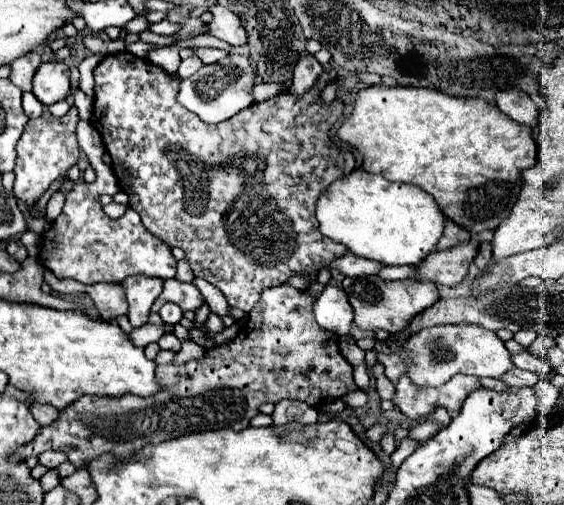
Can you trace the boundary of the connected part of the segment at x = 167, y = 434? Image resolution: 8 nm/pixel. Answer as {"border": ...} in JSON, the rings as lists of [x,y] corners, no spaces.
{"border":[[[287,284],[263,290],[259,302],[249,312],[249,322],[233,340],[217,346],[215,350],[209,350],[205,358],[189,360],[183,366],[157,364],[157,378],[161,384],[159,392],[145,398],[133,394],[125,394],[123,398],[83,396],[65,410],[61,410],[59,420],[55,420],[49,426],[43,426],[33,442],[21,446],[17,450],[19,460],[25,460],[31,454],[41,454],[45,450],[63,450],[75,468],[85,468],[87,462],[91,462],[91,458],[99,458],[99,454],[105,452],[115,454],[115,460],[127,460],[131,454],[135,454],[135,450],[141,450],[145,444],[167,442],[183,434],[219,428],[243,430],[249,426],[251,418],[259,414],[259,406],[265,402],[279,402],[283,398],[291,398],[307,402],[309,406],[319,406],[325,400],[343,398],[347,392],[357,390],[357,384],[353,380],[353,368],[339,352],[339,336],[331,334],[329,330],[323,330],[315,322],[313,302],[315,298],[307,290],[295,290]]]}

